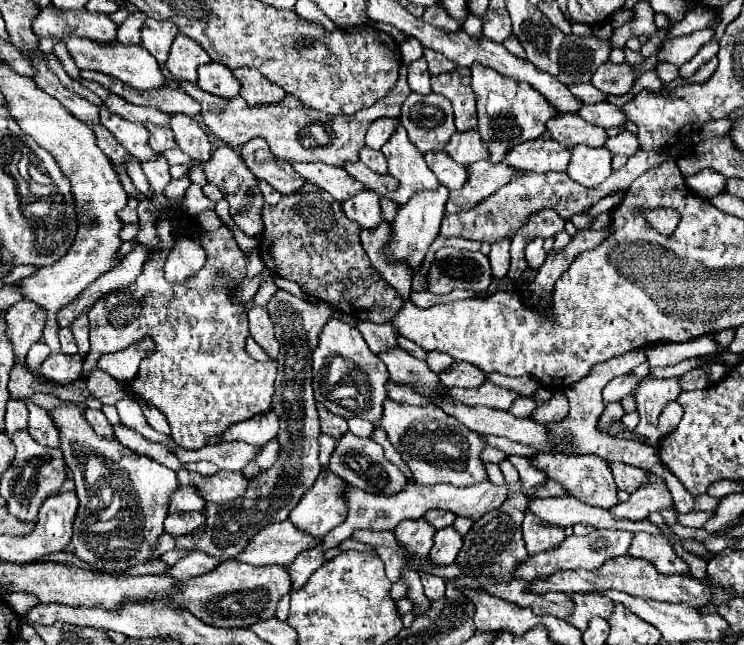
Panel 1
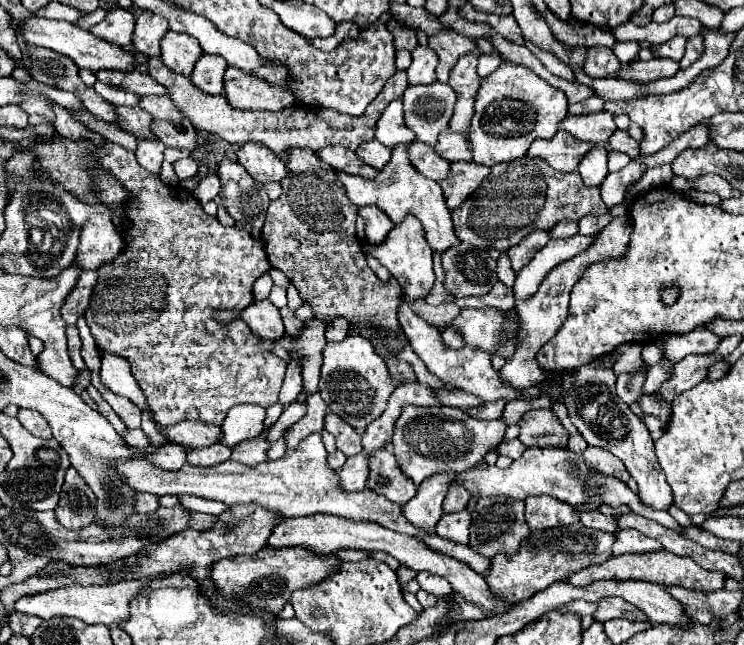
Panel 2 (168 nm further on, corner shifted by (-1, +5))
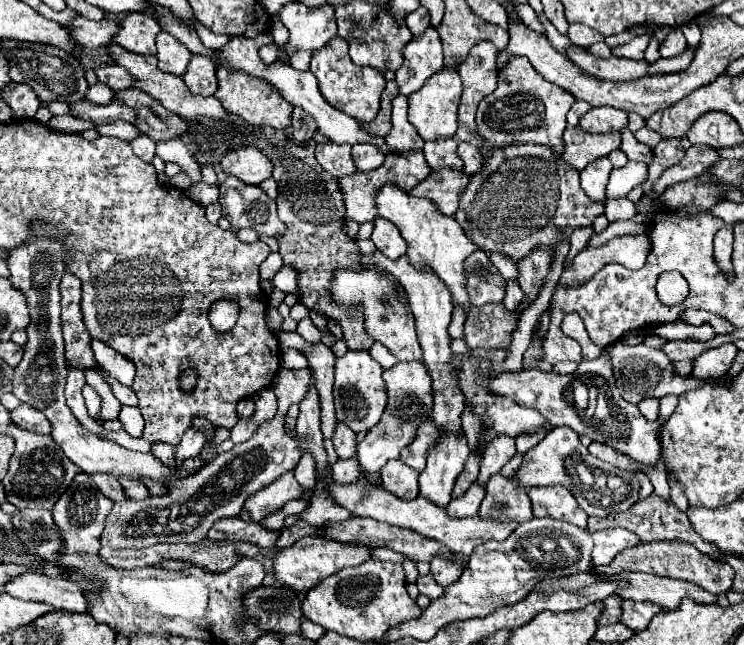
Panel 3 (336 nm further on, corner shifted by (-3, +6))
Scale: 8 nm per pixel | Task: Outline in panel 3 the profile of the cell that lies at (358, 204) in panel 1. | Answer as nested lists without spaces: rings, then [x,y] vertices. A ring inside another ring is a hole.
[[[376,217],[374,219],[374,233],[372,233],[372,241],[376,245],[376,249],[380,249],[386,257],[390,259],[398,259],[406,253],[406,243],[400,235],[400,231],[396,231],[396,227],[392,227],[392,223],[388,223],[386,219]]]

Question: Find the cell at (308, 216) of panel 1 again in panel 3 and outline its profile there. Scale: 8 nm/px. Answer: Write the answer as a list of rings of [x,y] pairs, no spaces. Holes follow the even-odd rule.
[[[294,107],[292,111],[292,123],[286,129],[274,129],[274,127],[252,127],[250,123],[244,123],[236,115],[230,115],[234,121],[188,121],[188,131],[180,137],[184,145],[188,147],[190,155],[200,165],[216,165],[220,159],[238,147],[256,147],[260,149],[268,159],[272,159],[274,171],[272,177],[276,179],[280,193],[276,197],[278,205],[278,217],[286,223],[288,231],[280,235],[278,239],[278,253],[282,255],[282,261],[286,265],[292,265],[298,269],[298,283],[300,283],[300,301],[304,307],[318,311],[326,317],[336,319],[342,325],[344,341],[348,349],[354,351],[368,351],[372,347],[372,339],[368,339],[364,327],[360,325],[360,305],[350,307],[354,317],[350,317],[348,307],[340,307],[334,303],[328,291],[328,283],[332,281],[332,271],[352,267],[356,271],[362,271],[358,257],[358,245],[352,241],[342,225],[344,225],[344,203],[340,199],[340,187],[336,187],[336,177],[328,175],[314,157],[314,131],[316,123],[310,119],[310,115]]]

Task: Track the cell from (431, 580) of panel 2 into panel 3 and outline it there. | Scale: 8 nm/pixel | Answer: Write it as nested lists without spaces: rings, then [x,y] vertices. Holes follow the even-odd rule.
[[[444,557],[432,559],[432,571],[430,573],[436,579],[436,583],[442,587],[448,587],[448,583],[454,583],[460,577],[460,571],[464,571],[464,567],[458,561],[450,561]]]

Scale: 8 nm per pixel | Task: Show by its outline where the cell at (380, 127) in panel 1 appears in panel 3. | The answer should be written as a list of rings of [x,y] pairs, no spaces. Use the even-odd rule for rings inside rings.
[[[398,95],[392,101],[392,129],[386,135],[388,147],[394,151],[414,151],[422,149],[424,141],[408,121],[408,97]]]

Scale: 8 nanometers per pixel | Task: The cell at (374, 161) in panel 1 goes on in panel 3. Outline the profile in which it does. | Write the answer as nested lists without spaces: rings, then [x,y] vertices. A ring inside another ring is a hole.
[[[370,143],[354,145],[352,147],[352,159],[354,159],[358,171],[370,171],[370,169],[376,169],[384,163],[384,155],[376,153],[376,147],[372,147]]]

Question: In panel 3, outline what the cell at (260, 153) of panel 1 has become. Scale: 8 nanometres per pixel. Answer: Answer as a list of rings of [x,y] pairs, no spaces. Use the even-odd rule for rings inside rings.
[[[254,147],[230,151],[220,161],[220,165],[226,175],[234,175],[242,183],[250,183],[250,185],[260,185],[264,179],[272,175],[272,163]]]

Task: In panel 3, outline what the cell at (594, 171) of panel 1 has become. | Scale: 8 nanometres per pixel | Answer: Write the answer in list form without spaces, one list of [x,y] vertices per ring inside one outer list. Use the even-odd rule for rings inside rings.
[[[602,157],[602,159],[590,163],[586,169],[580,171],[580,185],[592,201],[604,203],[606,183],[608,183],[610,171],[612,171],[612,163],[608,157]]]

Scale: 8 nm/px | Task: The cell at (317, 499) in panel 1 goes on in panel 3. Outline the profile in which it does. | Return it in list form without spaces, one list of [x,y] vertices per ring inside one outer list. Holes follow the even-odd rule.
[[[396,363],[388,371],[384,371],[384,383],[388,393],[388,403],[384,415],[372,431],[366,433],[362,443],[358,445],[358,461],[368,473],[378,473],[388,461],[400,459],[400,451],[416,439],[418,425],[430,419],[432,413],[432,379],[428,379],[428,371],[424,363]]]

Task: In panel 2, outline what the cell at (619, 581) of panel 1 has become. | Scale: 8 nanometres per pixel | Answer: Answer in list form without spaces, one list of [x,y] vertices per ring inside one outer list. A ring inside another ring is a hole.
[[[666,550],[660,552],[648,552],[648,554],[620,554],[612,556],[604,564],[598,566],[588,566],[582,568],[580,572],[574,572],[566,578],[568,584],[572,586],[586,586],[596,580],[644,580],[652,584],[664,584],[664,586],[682,586],[686,590],[698,590],[698,592],[714,592],[724,586],[724,574],[722,572],[708,572],[702,570],[692,558],[686,556],[676,556]]]

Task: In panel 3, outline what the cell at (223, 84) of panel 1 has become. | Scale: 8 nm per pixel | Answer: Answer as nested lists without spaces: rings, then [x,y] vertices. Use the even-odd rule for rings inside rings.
[[[192,55],[182,81],[196,95],[204,95],[204,97],[214,95],[214,91],[218,87],[214,61],[204,55]]]

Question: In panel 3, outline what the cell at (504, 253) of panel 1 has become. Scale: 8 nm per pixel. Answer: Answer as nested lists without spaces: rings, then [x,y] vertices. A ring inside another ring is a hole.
[[[508,281],[508,291],[506,291],[506,299],[504,299],[504,307],[508,311],[516,311],[518,305],[522,303],[524,293],[520,291],[520,285],[516,281]]]

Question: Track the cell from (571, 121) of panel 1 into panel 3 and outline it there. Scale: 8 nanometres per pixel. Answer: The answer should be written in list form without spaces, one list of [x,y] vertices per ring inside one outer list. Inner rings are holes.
[[[592,107],[582,119],[580,127],[590,133],[610,133],[620,131],[628,123],[628,113],[612,107]]]

